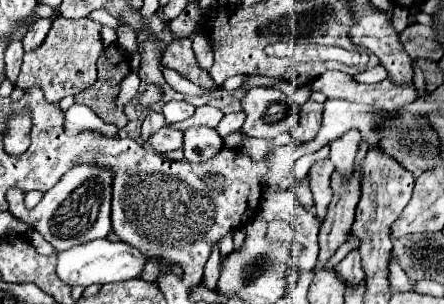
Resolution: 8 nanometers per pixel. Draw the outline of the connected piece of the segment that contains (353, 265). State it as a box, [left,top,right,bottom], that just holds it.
[335,251,365,285]

